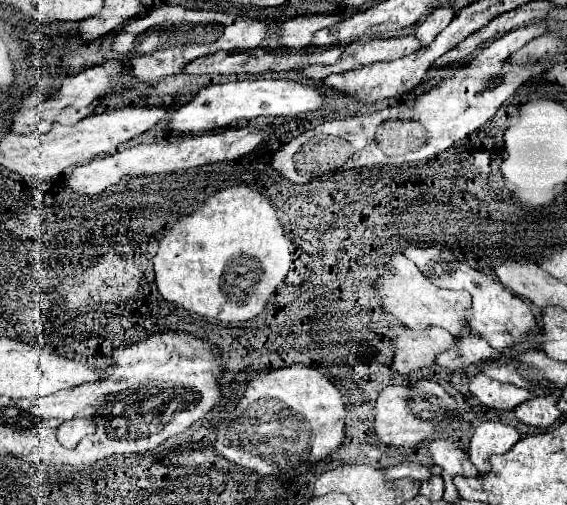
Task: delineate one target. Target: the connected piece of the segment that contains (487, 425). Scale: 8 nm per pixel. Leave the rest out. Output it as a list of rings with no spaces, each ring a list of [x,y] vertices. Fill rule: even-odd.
[[[482,422],[470,440],[470,462],[478,468],[480,474],[488,474],[490,456],[508,452],[518,440],[520,434],[512,426],[504,422]]]

